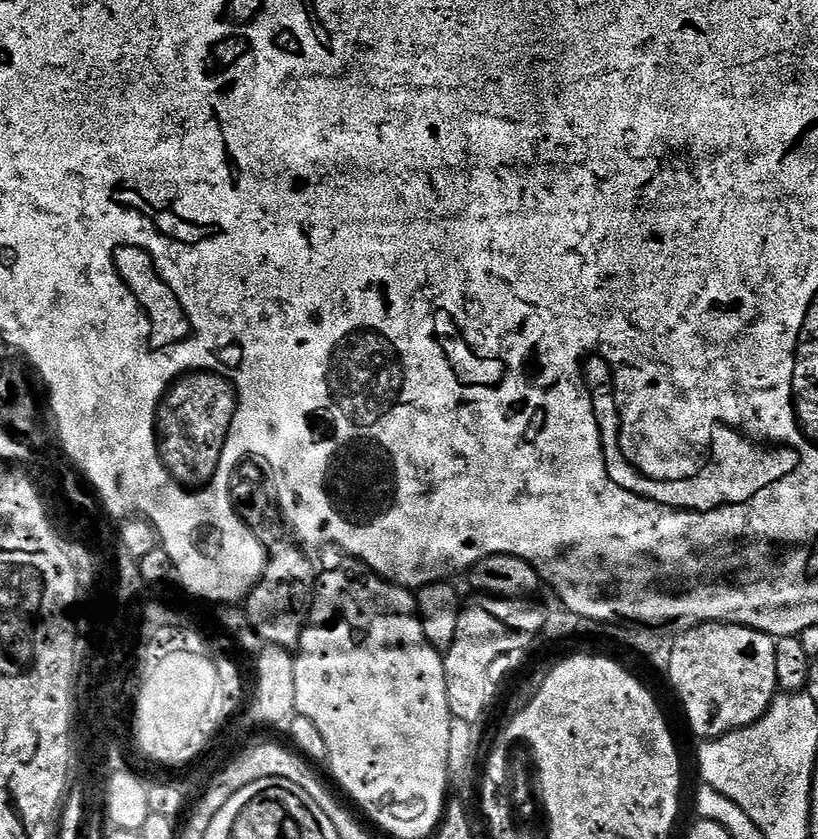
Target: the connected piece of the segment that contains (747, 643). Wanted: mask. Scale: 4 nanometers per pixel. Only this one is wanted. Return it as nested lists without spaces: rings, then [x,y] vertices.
[[[714,622],[709,628],[684,636],[676,646],[676,651],[670,652],[666,661],[668,680],[676,691],[675,699],[678,704],[688,704],[688,710],[682,714],[683,719],[692,716],[692,720],[696,720],[696,716],[700,716],[704,708],[708,708],[708,716],[712,716],[712,712],[720,712],[720,720],[728,720],[728,724],[696,724],[696,728],[700,728],[700,732],[708,728],[708,732],[718,732],[723,736],[725,732],[752,724],[764,715],[778,692],[775,672],[776,643],[771,635],[759,632],[756,628],[727,622]]]

